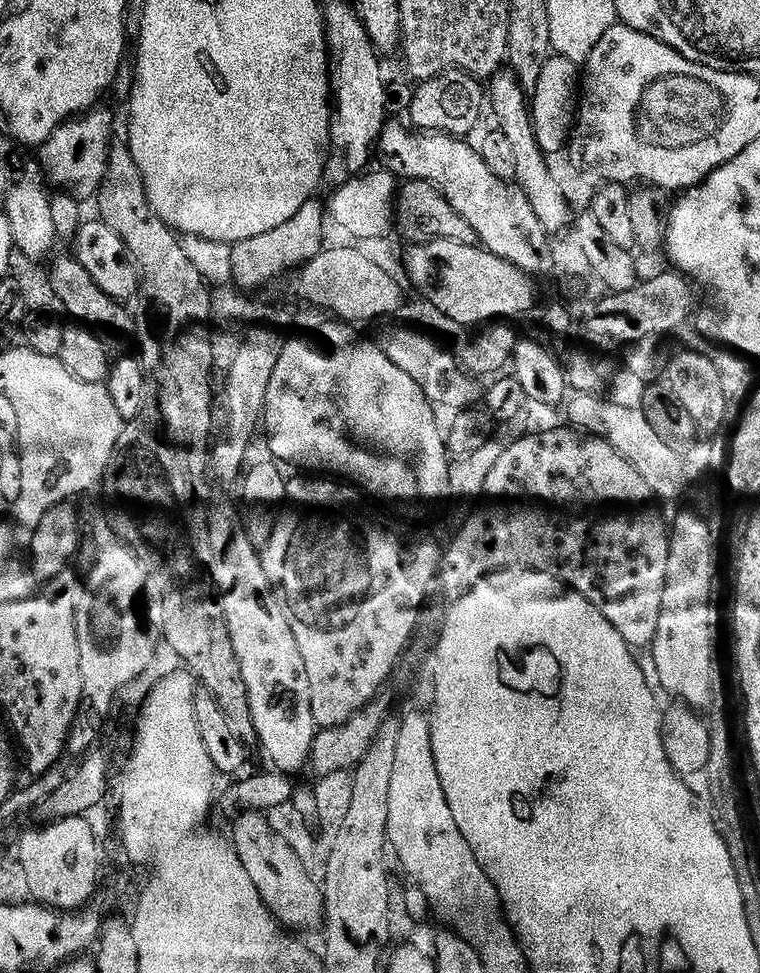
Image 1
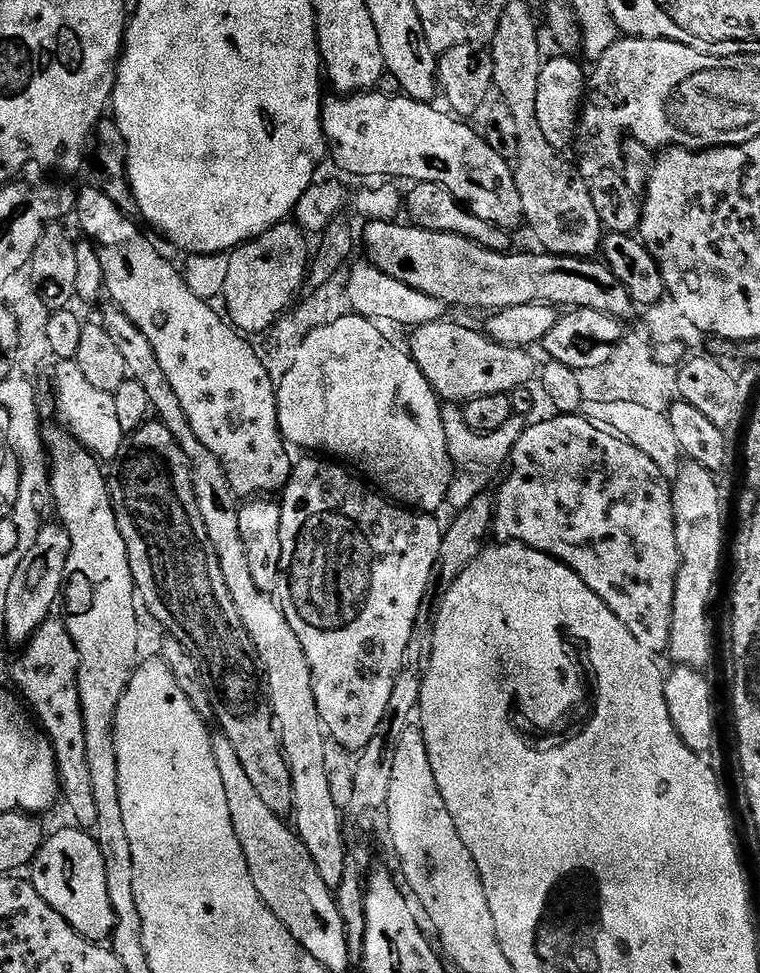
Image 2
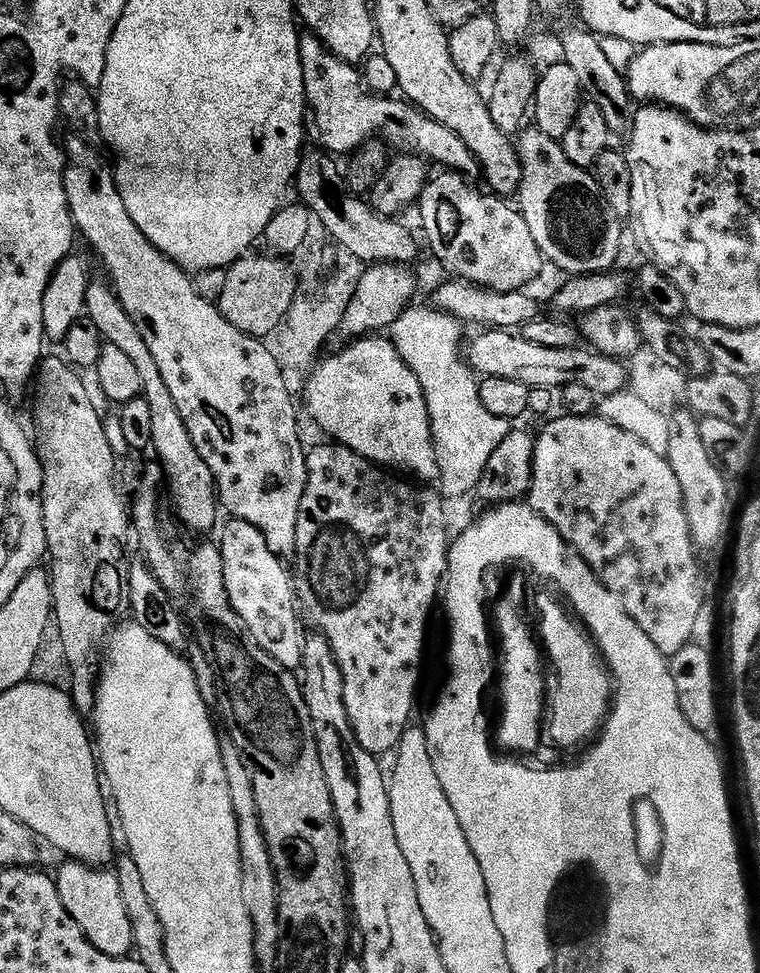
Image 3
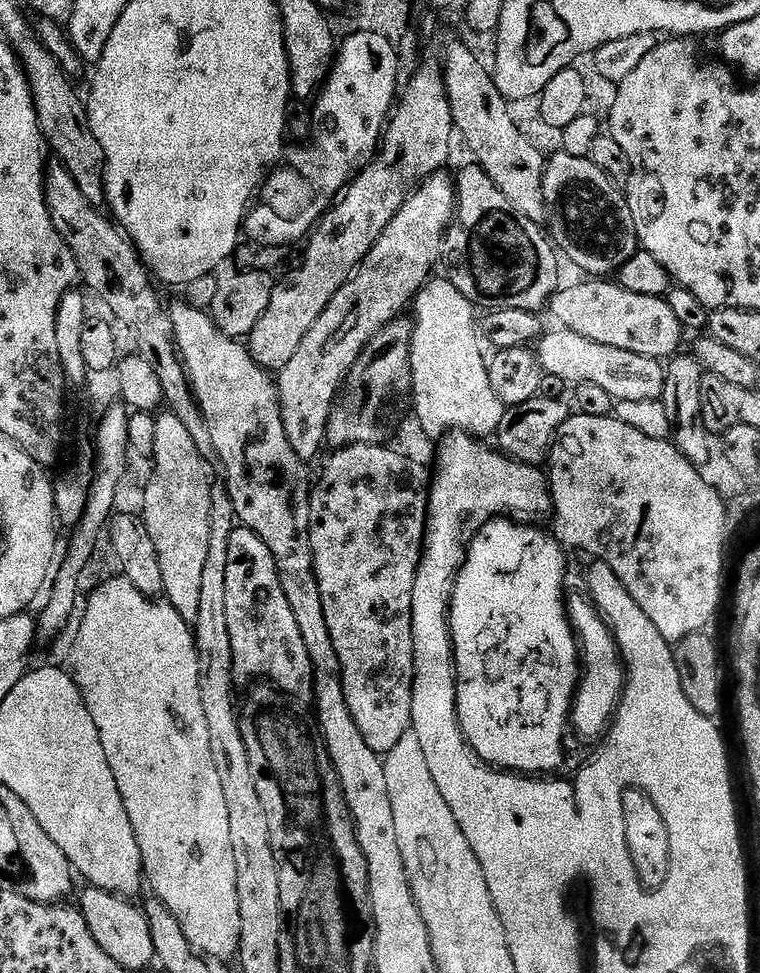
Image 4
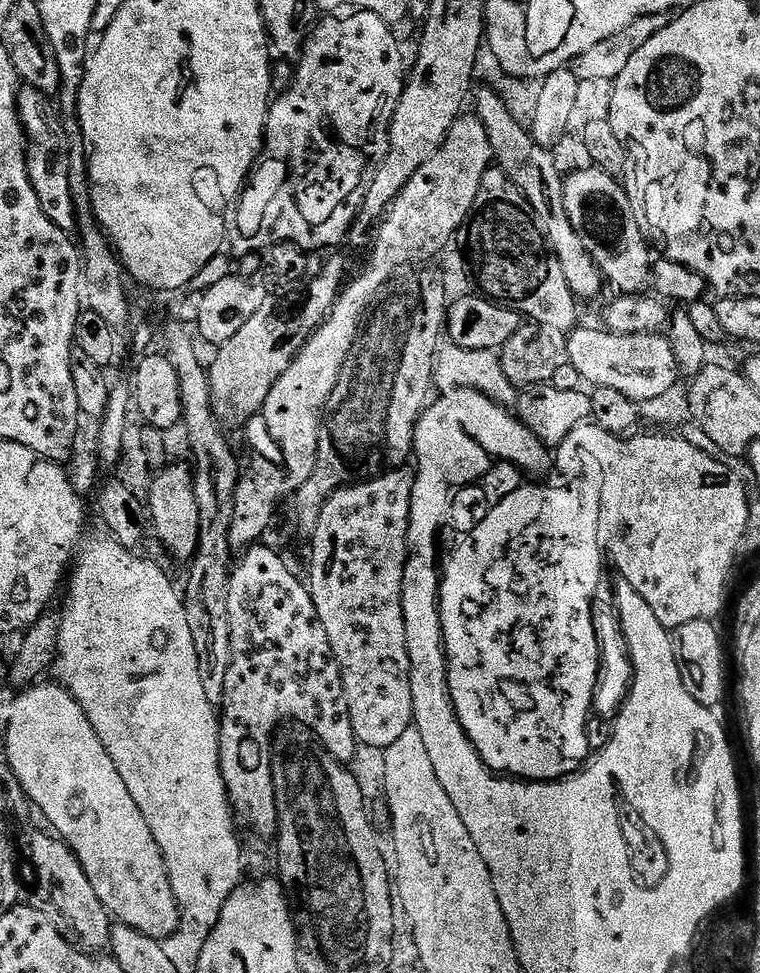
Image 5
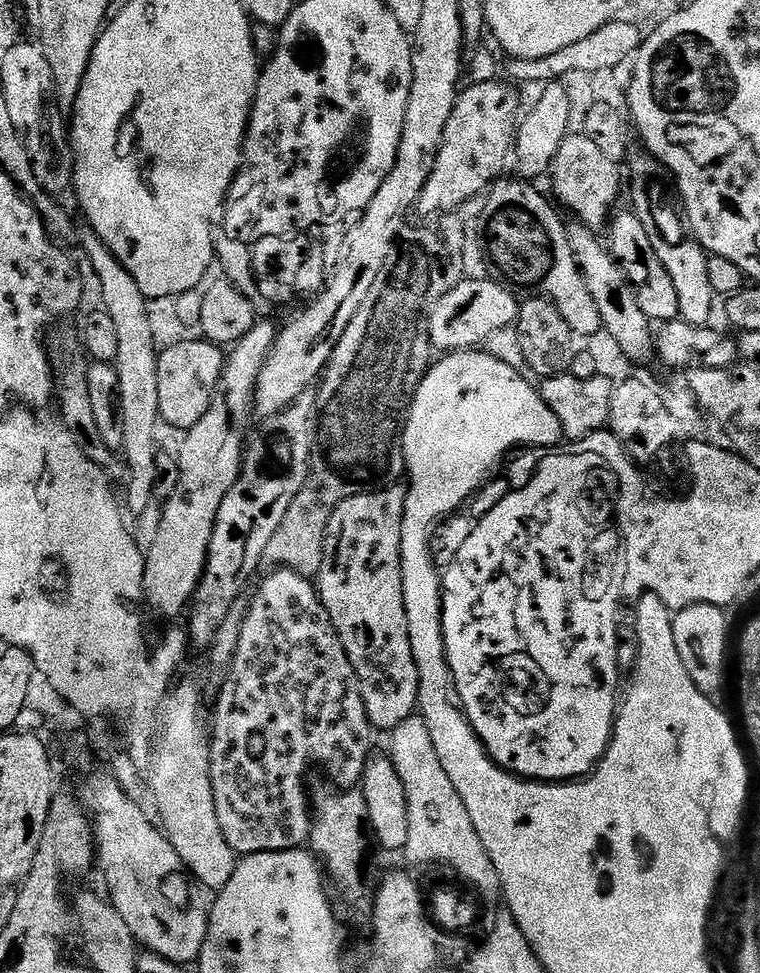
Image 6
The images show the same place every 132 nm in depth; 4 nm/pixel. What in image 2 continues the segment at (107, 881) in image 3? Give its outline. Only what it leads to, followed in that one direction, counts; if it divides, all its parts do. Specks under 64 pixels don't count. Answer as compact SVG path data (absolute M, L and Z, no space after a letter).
M49 618L23 645L22 651L24 653L12 664L12 680L20 687L19 695L31 713L36 714L35 719L43 735L51 742L62 800L65 800L77 824L88 830L79 832L76 828L64 828L53 836L51 833L40 845L40 851L30 865L30 879L42 899L62 914L79 936L93 942L104 942L113 935L116 918L107 889L106 866L92 833L98 822L98 806L86 760L86 734L78 692L78 650L63 623Z

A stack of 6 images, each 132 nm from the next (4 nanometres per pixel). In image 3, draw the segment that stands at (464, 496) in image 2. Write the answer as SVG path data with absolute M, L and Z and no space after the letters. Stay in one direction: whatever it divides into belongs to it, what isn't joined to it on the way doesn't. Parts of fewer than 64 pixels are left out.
M409 306L392 323L390 339L406 366L414 370L418 386L422 386L440 467L438 488L451 501L467 492L468 495L475 493L486 462L490 462L490 454L498 450L498 442L510 431L510 422L506 418L494 418L494 414L482 406L477 373L462 355L462 344L460 348L461 321L435 306L416 307Z

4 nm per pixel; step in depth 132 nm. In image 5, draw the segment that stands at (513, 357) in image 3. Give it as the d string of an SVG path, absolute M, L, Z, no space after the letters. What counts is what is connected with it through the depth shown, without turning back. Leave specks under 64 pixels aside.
M577 327L567 337L566 360L584 380L596 384L597 389L609 388L621 392L627 400L641 402L657 398L678 384L682 373L672 349L672 341L660 332L618 334L603 327Z

